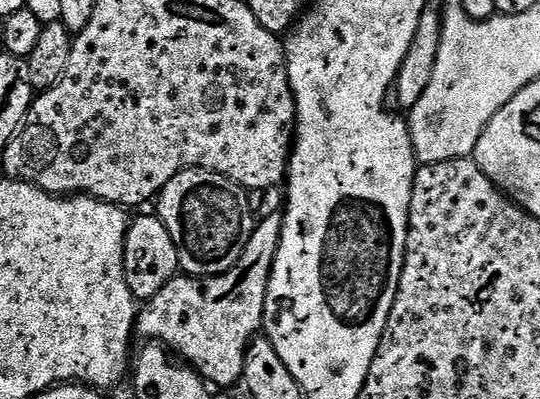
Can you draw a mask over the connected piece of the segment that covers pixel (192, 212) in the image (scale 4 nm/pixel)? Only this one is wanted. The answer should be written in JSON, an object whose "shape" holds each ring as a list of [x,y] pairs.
{"shape":[[[182,171],[163,186],[157,196],[157,214],[169,229],[169,237],[173,237],[179,254],[179,271],[184,276],[220,275],[235,265],[257,226],[247,198],[244,188],[212,171]]]}

